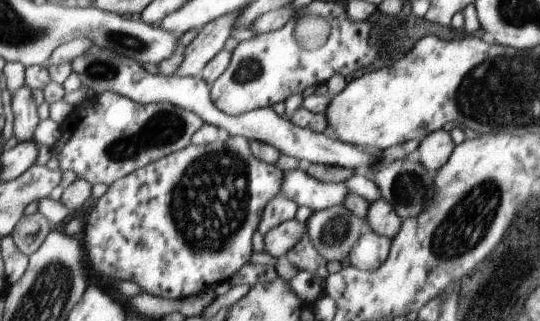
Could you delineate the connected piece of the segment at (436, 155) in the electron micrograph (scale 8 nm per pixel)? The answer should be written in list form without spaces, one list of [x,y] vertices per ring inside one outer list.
[[[442,129],[433,131],[426,134],[417,146],[418,161],[432,174],[448,161],[454,146],[448,131]]]

